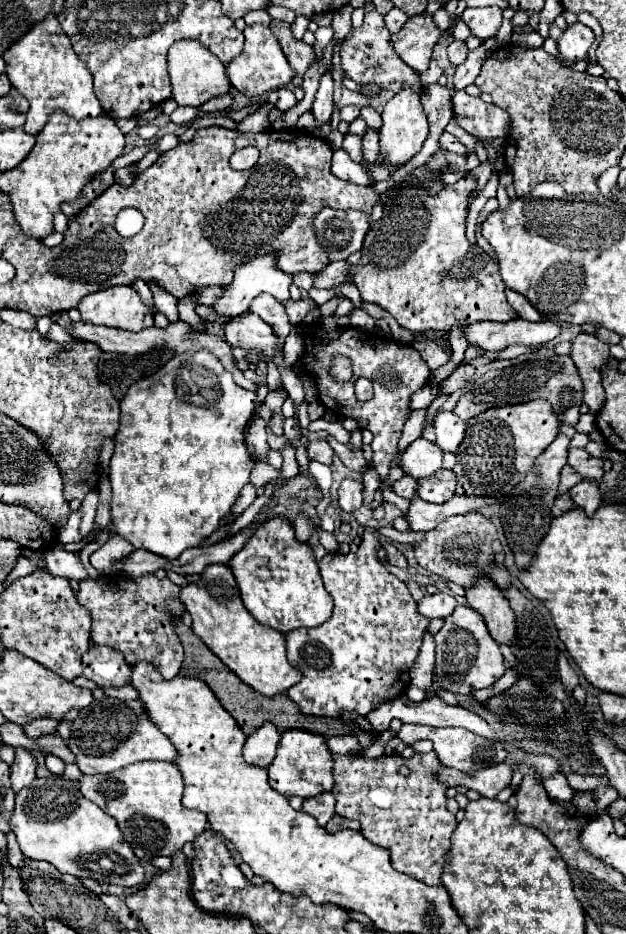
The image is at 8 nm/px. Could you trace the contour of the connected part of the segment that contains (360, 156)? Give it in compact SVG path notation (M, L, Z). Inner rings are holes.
M346 134L342 148L350 154L350 158L358 164L364 164L364 152L362 152L362 136Z

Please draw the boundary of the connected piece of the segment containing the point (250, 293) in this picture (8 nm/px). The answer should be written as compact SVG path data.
M258 256L256 260L236 268L232 284L224 288L224 298L216 302L216 312L224 316L238 316L248 310L250 300L260 292L268 292L278 302L286 302L290 300L290 284L292 276L280 272L272 256Z

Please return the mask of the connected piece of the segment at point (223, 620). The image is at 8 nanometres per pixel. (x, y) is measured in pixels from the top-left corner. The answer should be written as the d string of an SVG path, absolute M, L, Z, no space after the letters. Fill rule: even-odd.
M228 564L208 566L198 582L186 584L180 590L180 602L192 616L194 634L248 686L264 696L286 692L300 680L300 670L292 668L286 658L286 638L268 626L262 626L252 614L246 612L240 590Z

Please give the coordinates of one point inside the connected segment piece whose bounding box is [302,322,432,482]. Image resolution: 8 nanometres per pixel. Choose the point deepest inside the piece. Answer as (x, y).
(396, 370)

